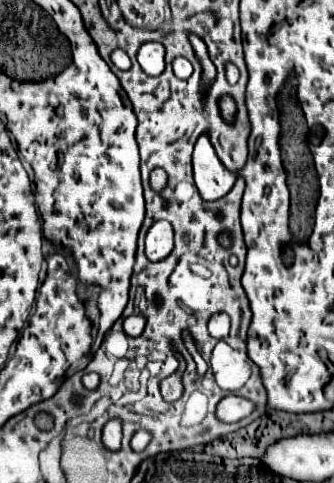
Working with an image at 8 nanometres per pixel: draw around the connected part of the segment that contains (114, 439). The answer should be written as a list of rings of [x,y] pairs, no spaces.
[[[118,418],[108,420],[106,428],[104,428],[104,436],[102,442],[108,450],[118,450],[120,448],[120,440],[122,440],[122,422]]]

